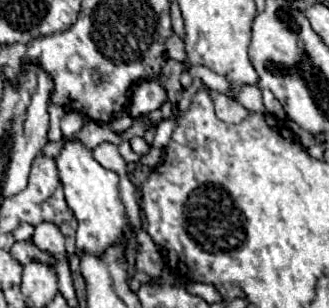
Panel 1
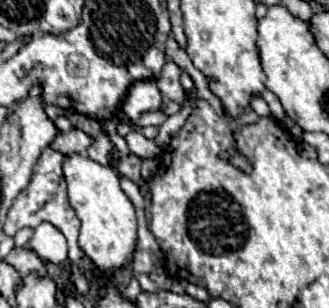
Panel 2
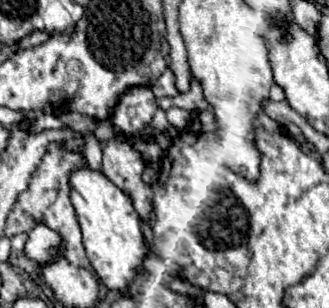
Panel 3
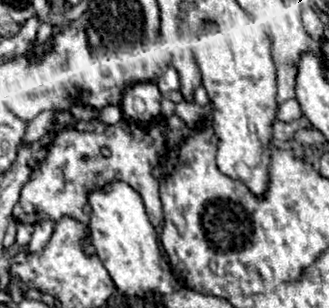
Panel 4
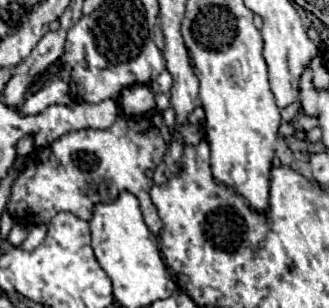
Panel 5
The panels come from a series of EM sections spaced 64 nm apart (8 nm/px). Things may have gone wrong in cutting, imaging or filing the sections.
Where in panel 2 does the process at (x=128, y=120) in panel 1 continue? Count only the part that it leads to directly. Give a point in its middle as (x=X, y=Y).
(x=156, y=119)

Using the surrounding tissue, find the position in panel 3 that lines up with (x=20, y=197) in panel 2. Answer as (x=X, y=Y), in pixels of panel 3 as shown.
(x=18, y=201)

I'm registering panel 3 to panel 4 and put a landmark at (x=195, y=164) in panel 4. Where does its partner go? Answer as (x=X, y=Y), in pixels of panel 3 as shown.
(x=189, y=171)

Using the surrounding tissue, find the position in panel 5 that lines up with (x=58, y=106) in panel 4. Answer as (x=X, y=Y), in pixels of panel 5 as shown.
(x=54, y=108)

